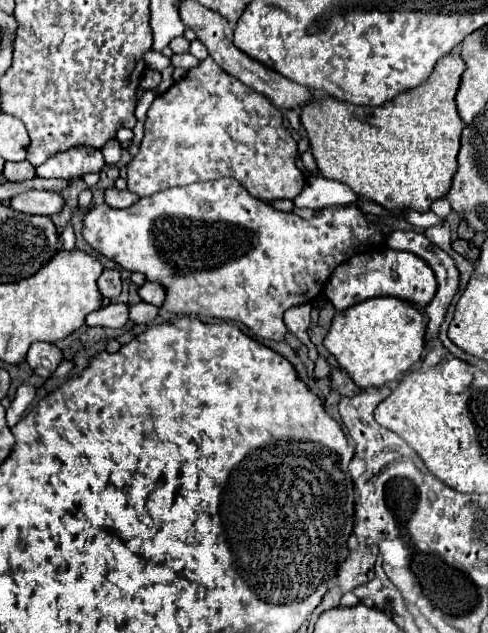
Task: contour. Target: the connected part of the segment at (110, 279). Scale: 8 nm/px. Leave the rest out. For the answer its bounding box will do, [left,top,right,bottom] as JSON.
[97,270,121,300]

